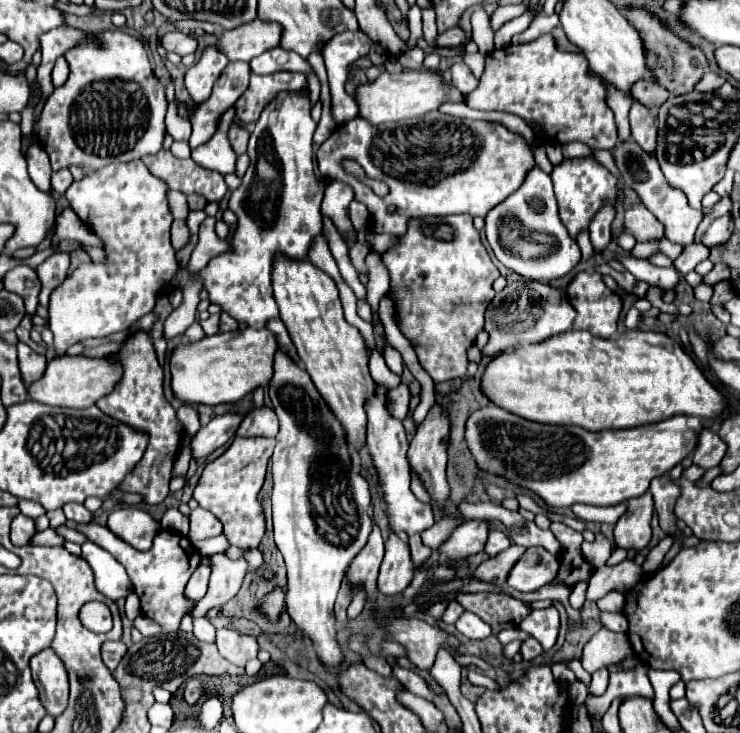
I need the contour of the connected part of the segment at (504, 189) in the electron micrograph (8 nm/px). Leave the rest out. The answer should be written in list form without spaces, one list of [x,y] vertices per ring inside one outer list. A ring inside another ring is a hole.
[[[430,111],[424,117],[396,121],[396,123],[382,123],[382,125],[370,125],[366,119],[356,117],[348,123],[342,123],[340,129],[334,131],[330,139],[320,145],[320,149],[316,151],[316,161],[322,177],[332,181],[344,181],[354,189],[356,199],[362,201],[370,211],[372,231],[390,233],[390,235],[406,233],[408,219],[412,217],[428,217],[428,215],[444,217],[454,213],[470,213],[472,217],[486,217],[486,213],[494,205],[510,197],[510,193],[514,193],[514,189],[522,185],[522,181],[526,179],[526,173],[530,173],[530,169],[536,167],[532,147],[522,135],[506,129],[500,123],[458,119],[458,117],[444,115],[440,111]],[[346,159],[356,161],[364,169],[368,179],[386,183],[390,189],[388,197],[378,197],[370,185],[362,183],[356,175],[348,173],[342,167],[342,161]],[[390,205],[396,205],[398,211],[388,213]]]

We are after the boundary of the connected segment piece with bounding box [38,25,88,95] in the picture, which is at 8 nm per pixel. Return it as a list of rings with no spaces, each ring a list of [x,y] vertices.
[[[62,25],[58,29],[52,29],[40,37],[40,47],[42,47],[42,63],[38,65],[38,81],[42,85],[42,95],[50,95],[52,87],[48,87],[48,77],[54,67],[56,57],[66,53],[70,47],[74,47],[78,41],[82,41],[88,33],[78,31],[74,27]]]

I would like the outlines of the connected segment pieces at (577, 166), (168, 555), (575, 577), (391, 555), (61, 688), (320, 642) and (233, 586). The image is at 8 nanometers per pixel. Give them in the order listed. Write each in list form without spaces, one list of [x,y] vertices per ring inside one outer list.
[[[590,157],[562,161],[562,165],[554,167],[552,171],[552,183],[560,207],[560,219],[568,227],[568,233],[572,237],[576,237],[582,229],[590,225],[590,219],[598,213],[598,209],[606,201],[610,201],[612,205],[616,203],[616,177],[604,165],[600,165],[596,159]]]
[[[68,521],[66,525],[76,527],[82,533],[86,533],[92,543],[96,543],[98,547],[112,553],[114,559],[124,565],[124,569],[126,569],[126,573],[128,573],[128,577],[132,581],[134,593],[140,597],[142,613],[146,617],[150,617],[152,621],[156,621],[160,627],[164,627],[170,633],[178,631],[182,617],[192,609],[192,603],[184,595],[184,587],[186,587],[190,575],[194,573],[194,569],[200,565],[200,553],[190,545],[190,541],[186,541],[178,533],[162,529],[154,537],[154,545],[150,547],[150,551],[138,551],[132,545],[128,545],[126,541],[122,541],[120,537],[116,537],[108,527],[94,525],[94,523],[76,525],[74,521]]]
[[[552,523],[550,531],[556,535],[556,539],[562,545],[560,551],[560,571],[556,581],[572,587],[582,579],[588,579],[592,575],[592,565],[584,559],[580,545],[582,545],[582,535],[564,523]]]
[[[390,533],[386,541],[386,555],[378,575],[378,589],[384,595],[396,595],[404,591],[412,581],[412,559],[410,549],[404,539]]]
[[[44,649],[38,655],[30,659],[32,677],[36,683],[40,683],[44,693],[44,707],[48,709],[48,715],[58,717],[66,705],[68,705],[68,673],[62,663],[62,659],[56,657],[52,649]]]
[[[280,347],[278,353],[276,353],[276,361],[274,361],[274,375],[272,375],[272,381],[270,381],[270,399],[274,403],[274,411],[280,419],[280,433],[276,435],[276,447],[274,447],[274,455],[272,455],[272,475],[274,475],[274,489],[272,489],[272,511],[274,511],[274,539],[276,539],[276,545],[280,549],[280,553],[284,555],[284,561],[286,561],[286,567],[288,567],[288,595],[286,595],[286,607],[288,607],[288,613],[292,617],[292,621],[302,629],[304,635],[308,635],[316,647],[316,653],[320,657],[320,661],[324,665],[332,665],[332,667],[338,667],[344,659],[342,659],[342,649],[340,645],[336,643],[336,619],[334,619],[334,601],[336,601],[336,595],[338,595],[338,589],[340,589],[340,583],[346,575],[346,569],[350,567],[350,561],[354,561],[354,557],[362,551],[362,547],[366,545],[368,541],[368,535],[372,531],[372,521],[370,521],[370,515],[368,515],[368,505],[370,505],[370,491],[368,491],[368,481],[360,475],[360,473],[350,473],[352,469],[352,461],[350,461],[350,447],[346,445],[346,435],[342,433],[342,425],[338,425],[334,413],[330,413],[330,407],[326,405],[326,401],[322,399],[322,395],[318,393],[318,389],[314,387],[310,375],[306,373],[304,367],[296,365],[288,355],[286,351]]]
[[[216,554],[210,557],[210,561],[211,575],[208,590],[204,599],[192,611],[192,617],[204,617],[206,611],[210,611],[212,607],[228,603],[238,593],[242,579],[248,571],[248,563],[244,557],[233,561],[225,555]]]

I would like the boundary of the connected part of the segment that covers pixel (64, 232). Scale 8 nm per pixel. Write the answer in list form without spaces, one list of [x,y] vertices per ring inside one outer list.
[[[70,207],[62,209],[62,213],[56,217],[52,247],[54,247],[54,245],[60,245],[64,239],[72,239],[72,241],[78,241],[78,243],[82,243],[82,245],[102,247],[100,239],[78,219],[78,215],[76,215]]]

